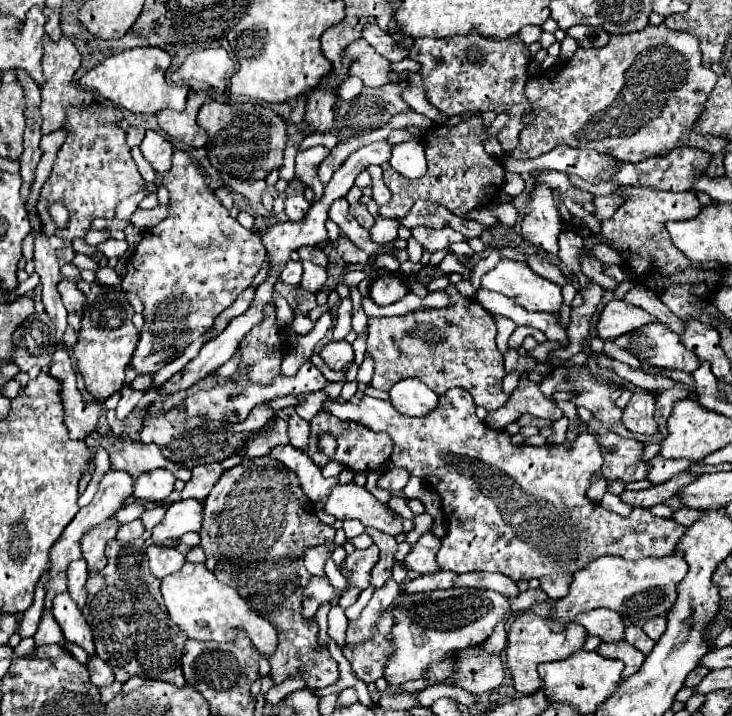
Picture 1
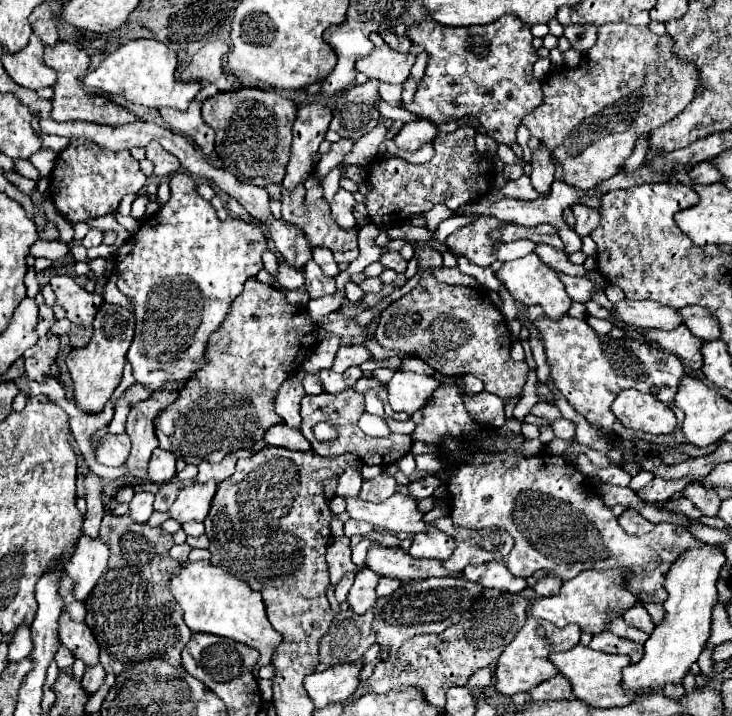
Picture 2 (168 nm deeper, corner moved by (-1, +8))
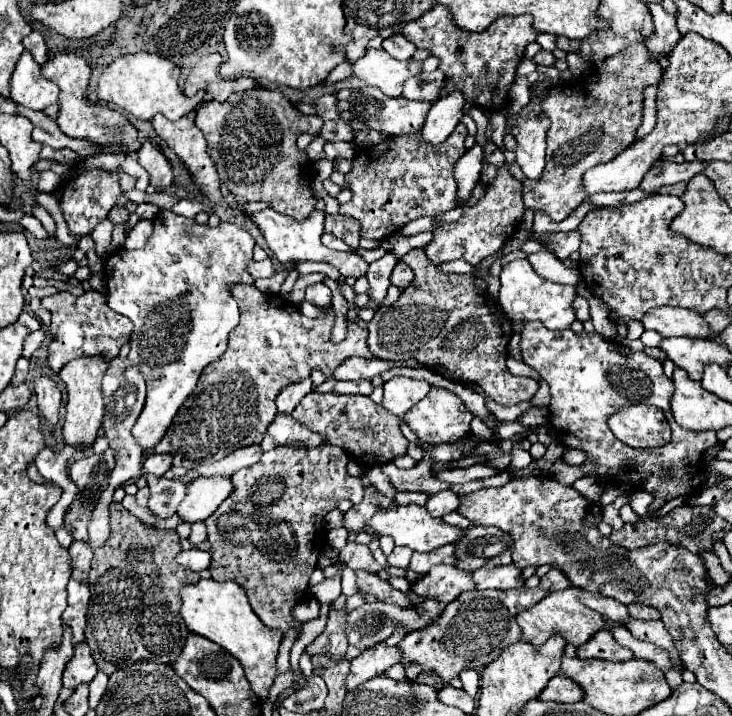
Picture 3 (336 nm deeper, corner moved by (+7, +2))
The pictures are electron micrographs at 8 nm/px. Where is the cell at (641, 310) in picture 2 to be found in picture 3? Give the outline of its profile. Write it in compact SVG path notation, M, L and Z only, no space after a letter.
M655 308L641 320L645 330L657 330L663 338L687 336L687 338L711 338L711 328L701 314L687 308Z

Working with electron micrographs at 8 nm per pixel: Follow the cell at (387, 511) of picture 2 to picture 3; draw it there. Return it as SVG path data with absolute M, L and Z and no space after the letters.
M393 504L389 510L385 512L377 512L369 522L367 522L369 528L373 528L379 536L387 534L387 536L393 536L395 544L397 546L409 546L411 550L415 552L431 552L439 546L445 546L445 544L455 544L459 542L463 536L465 536L465 530L463 528L457 528L457 526L449 526L445 524L441 518L433 518L425 506L417 506L417 504L407 504L407 506L397 506Z

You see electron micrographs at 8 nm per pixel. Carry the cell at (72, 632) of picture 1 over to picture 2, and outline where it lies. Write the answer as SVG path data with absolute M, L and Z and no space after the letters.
M63 610L63 616L59 618L59 638L61 644L67 646L75 658L81 658L87 666L99 662L99 644L95 642L95 636L83 622L75 622L67 610Z

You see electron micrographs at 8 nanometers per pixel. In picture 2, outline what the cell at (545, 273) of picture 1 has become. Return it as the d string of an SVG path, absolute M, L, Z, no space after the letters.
M557 272L559 280L565 284L567 294L577 300L577 302L587 302L591 298L591 290L593 290L593 282L587 278L579 278L579 276L567 276L563 272Z

